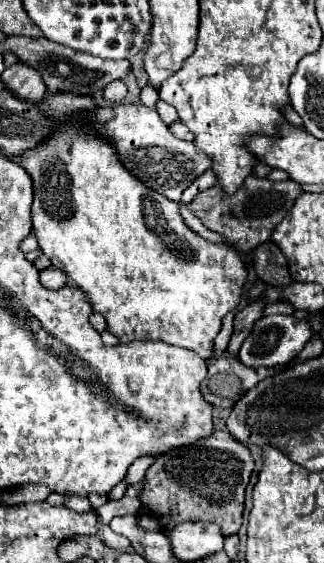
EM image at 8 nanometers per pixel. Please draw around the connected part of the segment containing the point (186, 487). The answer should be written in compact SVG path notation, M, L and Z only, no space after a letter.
M216 429L210 437L194 443L194 445L184 445L178 449L170 449L162 453L152 467L148 469L144 481L146 487L142 491L142 507L150 513L156 515L162 523L164 533L170 533L174 525L182 521L216 521L222 527L224 535L234 535L238 533L242 525L242 511L244 511L244 491L250 481L250 475L254 471L254 457L250 449L236 439L230 437L228 431Z

